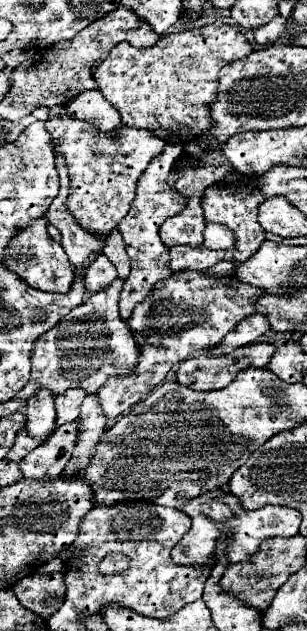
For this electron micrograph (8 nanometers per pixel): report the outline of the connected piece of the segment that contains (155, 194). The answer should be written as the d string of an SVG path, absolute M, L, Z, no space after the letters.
M168 142L164 146L162 154L156 156L152 160L152 164L148 164L144 174L136 182L136 198L132 200L132 206L130 206L126 218L120 220L120 224L118 224L118 230L122 232L124 242L126 242L126 252L132 262L132 272L124 280L124 288L122 288L120 300L118 300L122 318L131 316L132 306L136 306L136 302L142 302L146 298L146 294L150 294L150 290L156 282L172 276L172 270L168 268L168 248L162 244L162 240L158 236L158 228L166 218L178 214L188 204L188 198L184 194L180 194L178 190L174 190L166 184L170 168L176 162L176 158L182 154L182 150L184 150L182 144Z

